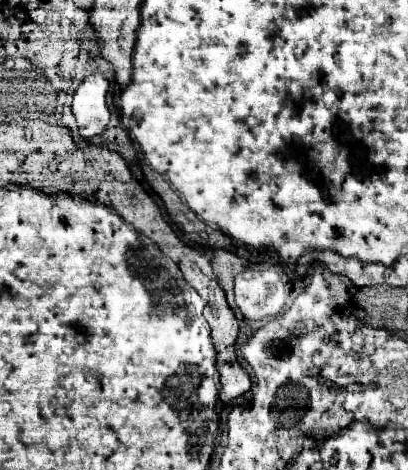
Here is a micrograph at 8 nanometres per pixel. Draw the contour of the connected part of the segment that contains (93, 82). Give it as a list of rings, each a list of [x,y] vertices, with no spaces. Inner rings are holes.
[[[95,71],[79,85],[73,95],[73,115],[79,125],[81,137],[99,135],[109,123],[109,109],[105,103],[105,95],[109,89],[109,79]]]

